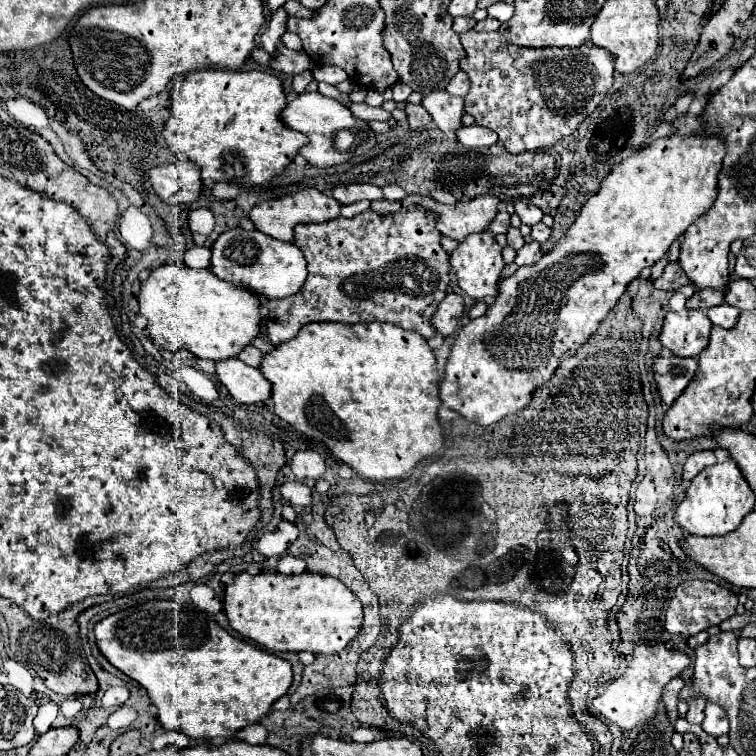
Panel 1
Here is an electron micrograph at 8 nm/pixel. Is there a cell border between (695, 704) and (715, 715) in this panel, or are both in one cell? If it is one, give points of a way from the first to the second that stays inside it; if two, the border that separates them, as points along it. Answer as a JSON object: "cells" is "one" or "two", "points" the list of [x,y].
{"cells":"two","points":[[702,724],[705,719],[705,708],[707,702]]}

